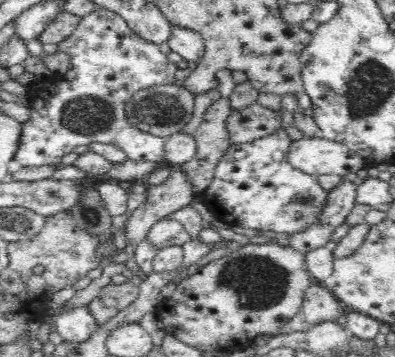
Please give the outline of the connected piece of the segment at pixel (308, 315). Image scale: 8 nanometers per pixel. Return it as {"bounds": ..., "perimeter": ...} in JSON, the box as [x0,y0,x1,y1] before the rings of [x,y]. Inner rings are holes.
{"bounds":[279,281,348,334],"perimeter":[[[314,281],[306,291],[302,309],[302,312],[292,322],[288,322],[279,334],[308,332],[310,328],[322,322],[338,322],[348,313],[332,292]]]}

